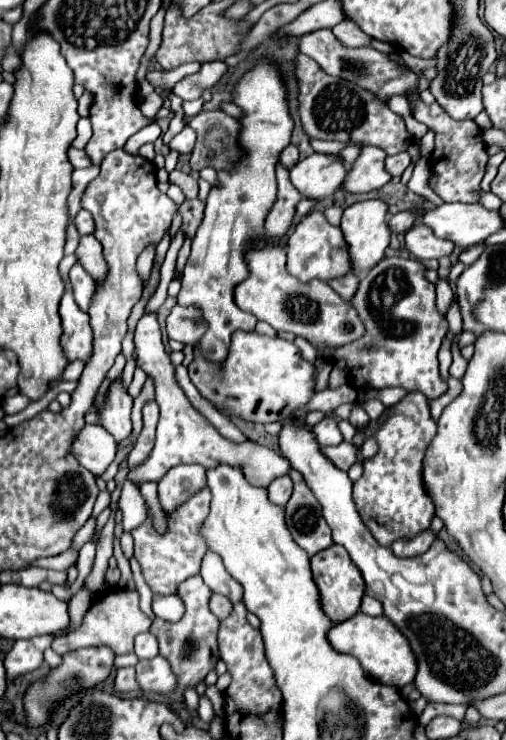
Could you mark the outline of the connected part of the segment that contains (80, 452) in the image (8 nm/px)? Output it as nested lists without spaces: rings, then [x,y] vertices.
[[[84,425],[72,443],[72,453],[92,475],[102,475],[116,455],[116,441],[102,425]]]

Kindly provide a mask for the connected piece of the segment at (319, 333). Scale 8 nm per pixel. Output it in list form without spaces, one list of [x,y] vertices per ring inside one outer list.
[[[266,239],[260,245],[254,245],[246,255],[250,275],[244,283],[236,285],[234,299],[242,311],[248,311],[256,315],[258,321],[266,321],[276,331],[290,331],[294,335],[300,335],[308,339],[316,351],[322,355],[324,351],[342,347],[346,343],[354,343],[360,337],[364,337],[364,323],[358,317],[358,311],[336,291],[324,283],[314,279],[312,283],[302,285],[298,279],[294,279],[284,267],[286,267],[286,251],[280,245],[272,245],[270,239]]]

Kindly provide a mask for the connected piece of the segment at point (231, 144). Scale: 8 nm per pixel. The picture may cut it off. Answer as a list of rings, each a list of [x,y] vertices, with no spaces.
[[[200,111],[188,123],[196,133],[196,147],[190,157],[192,169],[212,165],[216,171],[230,169],[242,155],[236,143],[240,125],[222,111]]]

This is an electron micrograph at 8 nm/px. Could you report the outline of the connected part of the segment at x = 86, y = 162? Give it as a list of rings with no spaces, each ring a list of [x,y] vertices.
[[[70,147],[70,149],[68,149],[68,159],[70,159],[70,163],[72,163],[76,169],[84,169],[84,167],[90,167],[90,165],[92,165],[90,157],[88,157],[82,149],[76,149],[76,147]]]

